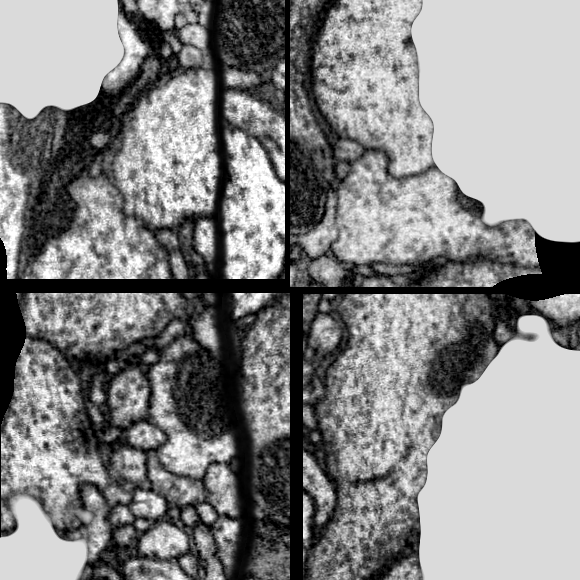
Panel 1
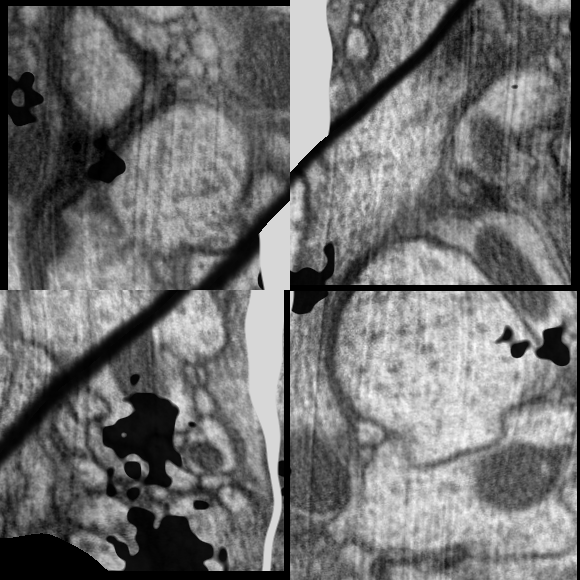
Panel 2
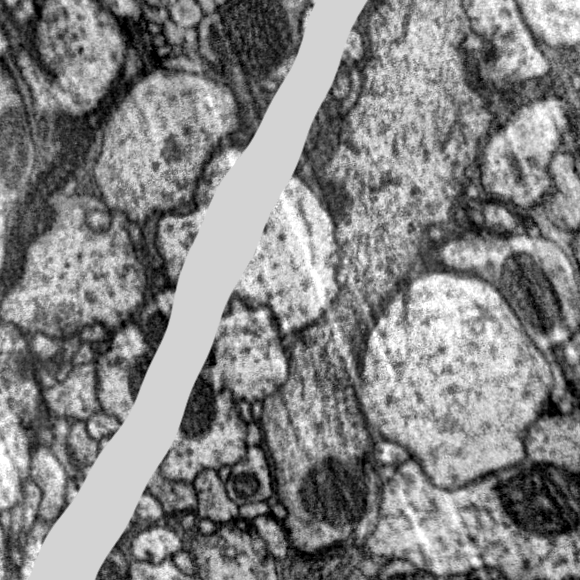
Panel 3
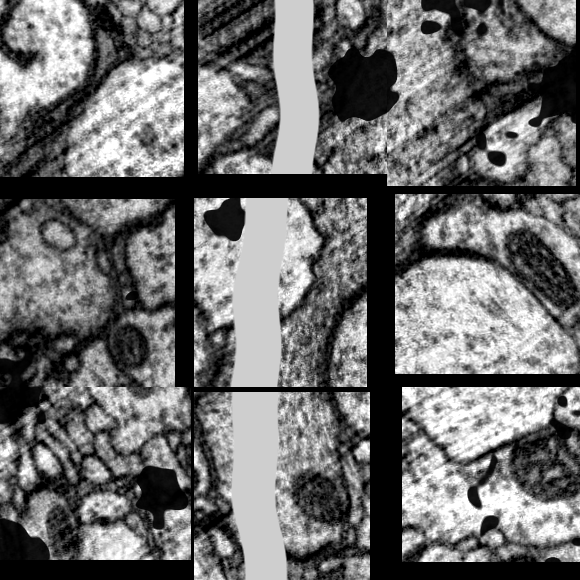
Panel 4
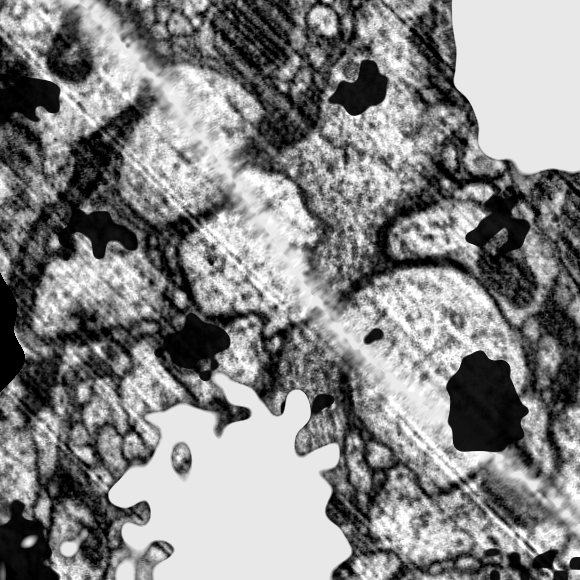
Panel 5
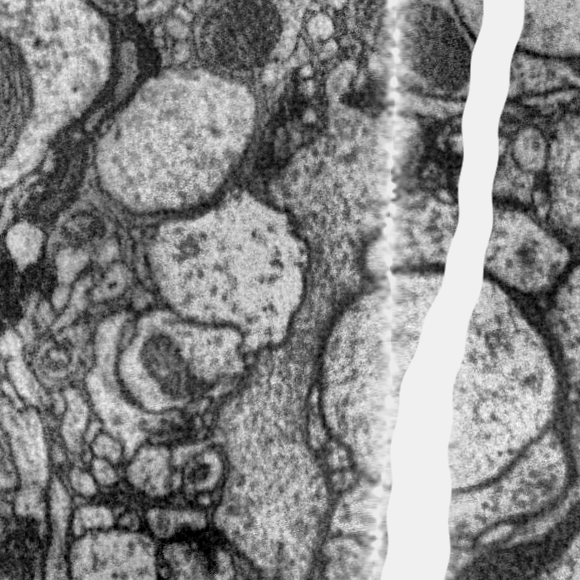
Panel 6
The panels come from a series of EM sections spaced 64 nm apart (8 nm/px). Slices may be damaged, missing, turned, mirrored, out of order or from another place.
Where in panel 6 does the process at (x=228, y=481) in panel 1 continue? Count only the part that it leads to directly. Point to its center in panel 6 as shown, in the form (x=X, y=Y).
(x=150, y=470)

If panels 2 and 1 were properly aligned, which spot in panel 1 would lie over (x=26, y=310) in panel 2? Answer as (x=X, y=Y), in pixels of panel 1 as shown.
(x=35, y=306)

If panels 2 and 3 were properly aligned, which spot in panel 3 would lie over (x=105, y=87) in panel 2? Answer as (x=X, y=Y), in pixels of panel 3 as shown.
(x=87, y=62)

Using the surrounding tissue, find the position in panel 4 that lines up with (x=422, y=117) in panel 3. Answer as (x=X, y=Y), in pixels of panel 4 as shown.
(x=417, y=101)

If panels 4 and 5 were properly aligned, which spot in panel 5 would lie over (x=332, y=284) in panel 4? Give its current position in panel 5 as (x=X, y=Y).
(x=331, y=273)

